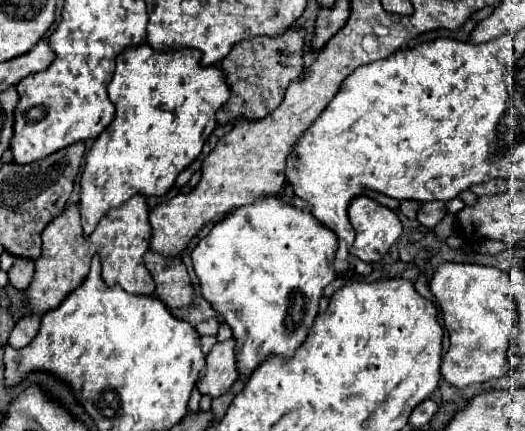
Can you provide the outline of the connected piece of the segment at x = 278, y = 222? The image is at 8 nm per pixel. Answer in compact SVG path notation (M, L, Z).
M278 196L256 200L250 206L242 206L236 212L226 214L220 222L216 222L212 226L210 234L204 236L198 242L198 246L192 250L192 262L194 262L196 276L200 280L202 296L212 304L212 308L232 328L232 334L234 334L234 340L236 340L236 368L238 368L240 376L250 376L268 356L280 356L280 358L286 358L286 360L290 360L294 356L296 348L306 340L308 330L310 330L310 326L312 326L312 322L314 322L314 318L318 314L318 302L322 298L324 288L336 278L336 272L334 272L336 270L336 266L334 266L334 254L336 254L336 250L338 250L338 238L336 238L336 234L332 234L332 230L328 230L320 222L316 222L316 218L312 218L310 212L304 212L304 210L300 210L296 206L286 206Z

